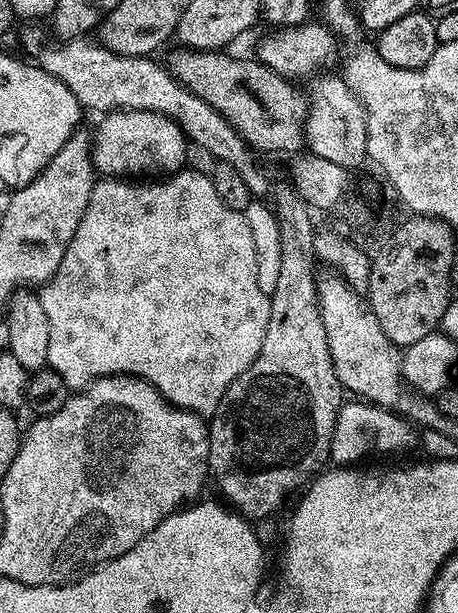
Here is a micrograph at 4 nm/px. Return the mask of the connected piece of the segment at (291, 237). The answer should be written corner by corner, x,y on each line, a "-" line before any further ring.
295,198
291,208
278,209
277,215
281,266
269,292
271,309
265,342
261,342
261,350
257,358
253,358
249,370
245,370
245,374
238,376
229,390
225,390
219,408
209,420
211,437
207,466
210,479
213,484
215,480
219,487
218,495
240,516
246,516
252,522
273,515
295,491
298,493
324,467
323,463
328,463
335,419
345,403
345,389
331,361
319,309
319,281
315,272
317,227
311,221
312,209
303,199

